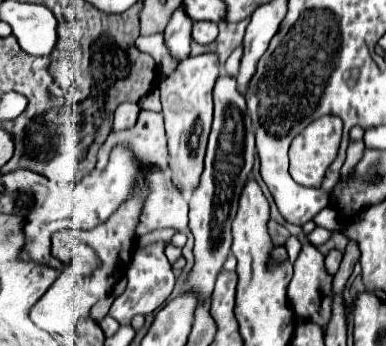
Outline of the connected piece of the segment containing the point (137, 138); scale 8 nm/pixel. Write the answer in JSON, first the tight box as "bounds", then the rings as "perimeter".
{"bounds":[97,111,169,173],"perimeter":[[[141,111],[139,121],[133,129],[113,131],[103,143],[97,167],[105,167],[109,161],[109,151],[117,143],[125,143],[135,153],[135,161],[147,173],[151,169],[167,169],[169,167],[169,151],[167,151],[167,135],[163,127],[163,115],[155,111]]]}

